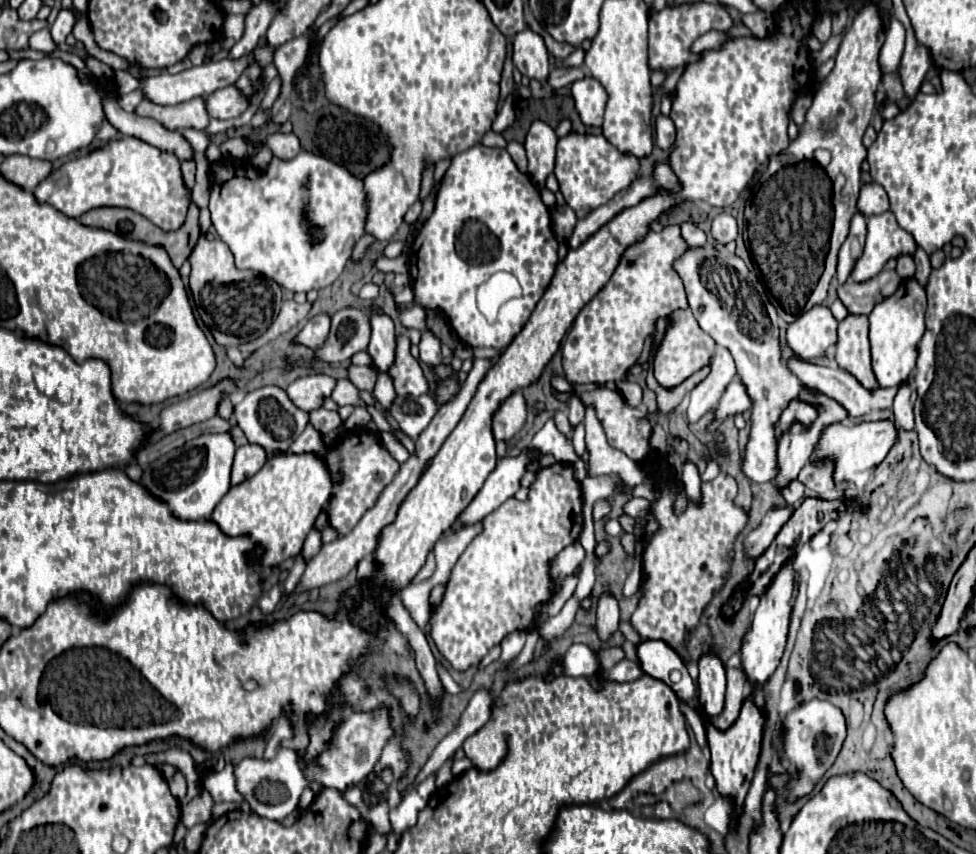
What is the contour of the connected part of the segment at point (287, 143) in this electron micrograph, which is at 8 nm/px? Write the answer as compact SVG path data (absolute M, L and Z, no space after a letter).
M270 134L264 140L264 146L268 146L272 150L272 154L278 156L280 160L290 160L302 150L300 142L294 134Z

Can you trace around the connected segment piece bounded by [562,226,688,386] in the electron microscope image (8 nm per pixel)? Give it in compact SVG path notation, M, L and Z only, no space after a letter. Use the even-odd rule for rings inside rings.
M664 226L662 232L648 232L642 242L638 240L636 244L626 248L608 284L580 310L574 326L566 334L566 342L562 344L562 368L570 384L606 386L606 382L610 380L622 380L626 370L640 358L644 340L656 332L656 322L664 316L670 316L674 310L688 308L682 280L672 268L674 260L678 260L686 250L688 244L680 236L680 226Z

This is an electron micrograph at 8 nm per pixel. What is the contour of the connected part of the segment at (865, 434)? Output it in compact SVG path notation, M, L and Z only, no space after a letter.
M882 420L882 422L860 422L854 426L842 426L842 424L830 424L822 430L822 436L812 452L812 464L832 464L832 476L834 480L853 482L863 487L866 485L866 473L871 474L871 468L878 466L892 444L896 442L896 426L894 420Z

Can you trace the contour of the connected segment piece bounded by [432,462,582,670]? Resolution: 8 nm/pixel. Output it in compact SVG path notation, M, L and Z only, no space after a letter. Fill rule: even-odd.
M556 462L536 472L536 480L530 486L528 498L524 502L510 498L484 518L484 532L474 538L464 550L464 554L458 558L446 584L442 604L432 616L432 640L440 654L456 670L476 666L480 658L484 658L490 648L498 646L510 632L528 632L536 626L536 606L550 602L556 594L556 584L550 576L550 564L566 546L574 544L582 532L580 504L582 486L574 478L572 464Z

